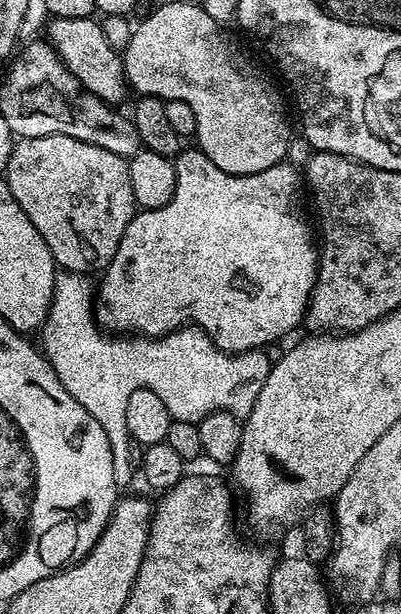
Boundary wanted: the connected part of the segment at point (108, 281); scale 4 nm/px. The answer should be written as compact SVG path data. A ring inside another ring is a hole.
M198 148L180 149L179 153L173 159L175 163L175 171L177 172L177 188L174 189L173 199L169 200L162 208L138 211L131 218L129 225L125 228L125 233L121 236L121 243L117 246L117 252L114 253L114 258L102 273L100 286L97 286L97 297L93 302L93 313L96 322L100 327L111 334L138 334L144 337L163 337L166 334L171 334L177 329L182 329L186 325L195 325L199 329L210 336L213 344L217 344L217 348L221 348L227 354L243 354L246 350L263 350L267 348L270 342L275 342L278 338L286 336L290 330L295 330L299 326L299 321L304 321L307 313L307 305L311 299L311 293L315 287L315 273L319 271L319 255L317 253L316 243L311 243L311 230L307 227L307 218L303 215L303 198L299 195L299 186L301 190L301 174L296 167L288 164L286 161L278 162L273 168L265 168L265 172L257 172L256 174L230 174L221 168L217 168L217 164L213 164L213 160L209 160L209 156L205 156L203 151Z

